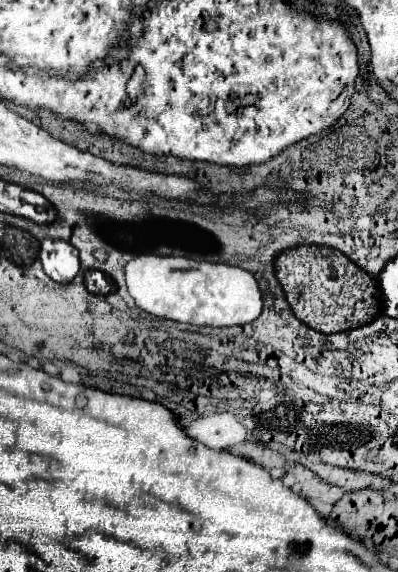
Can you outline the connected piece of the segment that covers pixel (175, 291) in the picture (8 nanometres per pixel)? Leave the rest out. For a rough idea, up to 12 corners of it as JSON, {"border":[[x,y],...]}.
{"border":[[141,254],[125,264],[141,310],[213,328],[253,322],[253,274]]}

